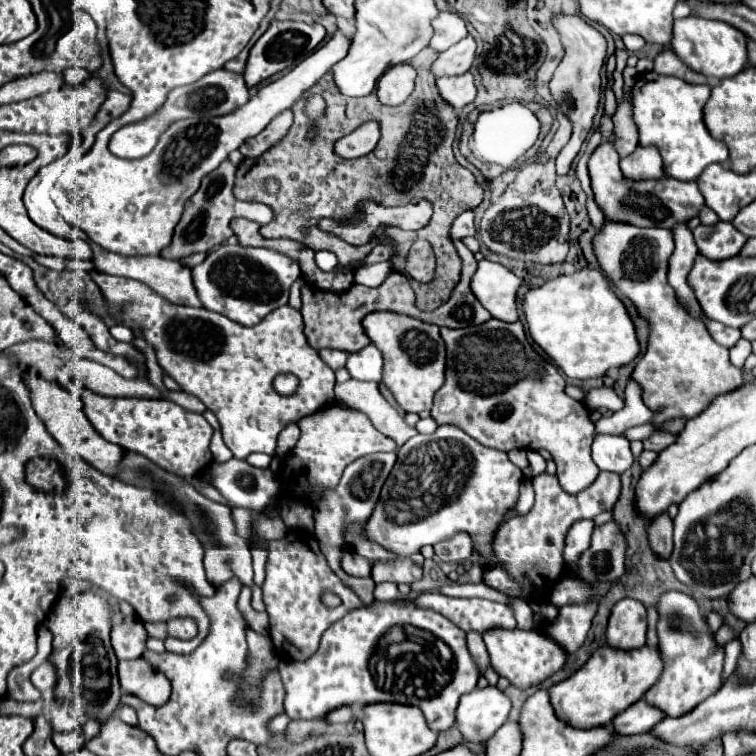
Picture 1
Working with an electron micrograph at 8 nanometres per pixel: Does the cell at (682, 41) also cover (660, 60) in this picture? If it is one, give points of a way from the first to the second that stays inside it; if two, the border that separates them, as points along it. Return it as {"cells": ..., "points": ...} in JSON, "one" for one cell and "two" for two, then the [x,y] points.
{"cells":"two","points":[[670,46],[682,58],[683,63],[686,63],[693,71],[706,75],[710,80]]}

